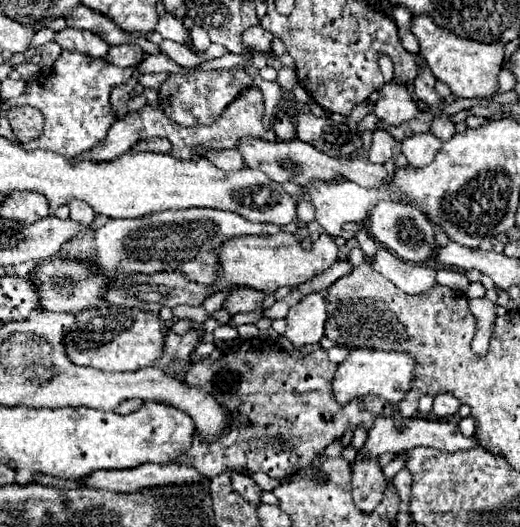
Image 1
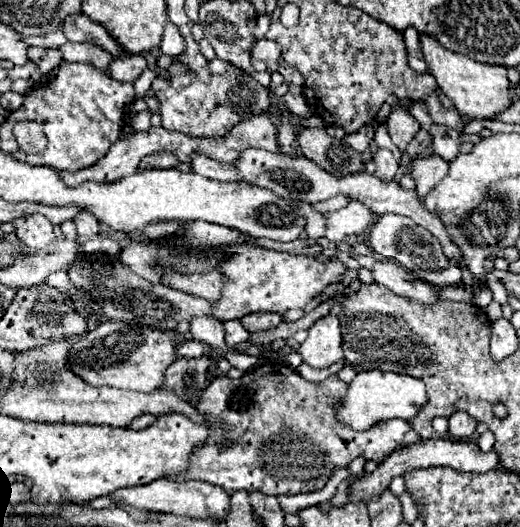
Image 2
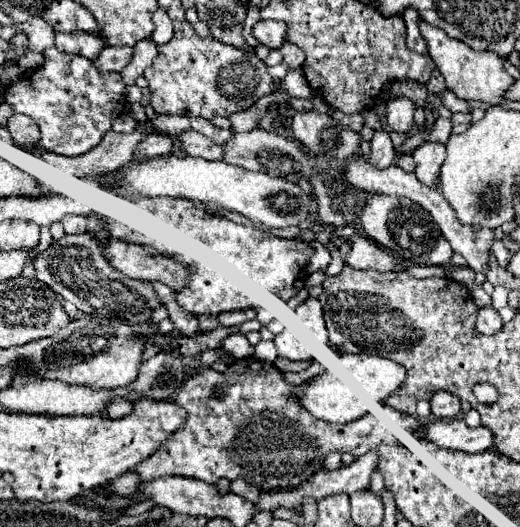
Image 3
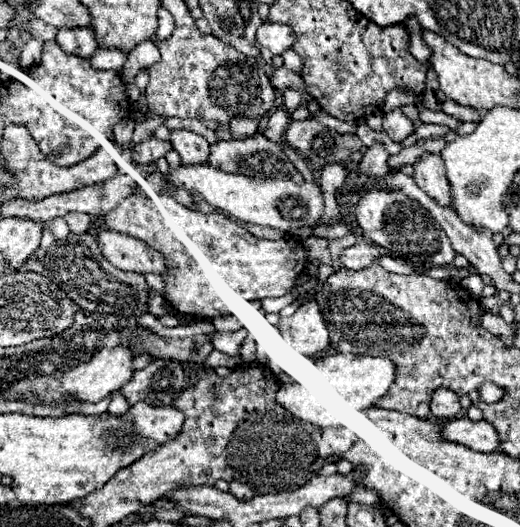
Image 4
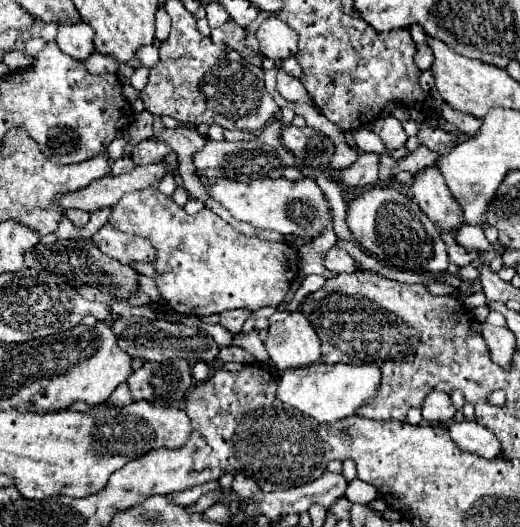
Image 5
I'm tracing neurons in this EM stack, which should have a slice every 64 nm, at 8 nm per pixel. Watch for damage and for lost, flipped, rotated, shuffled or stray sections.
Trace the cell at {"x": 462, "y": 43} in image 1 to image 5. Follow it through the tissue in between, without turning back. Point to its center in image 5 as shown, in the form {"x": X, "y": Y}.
{"x": 469, "y": 86}

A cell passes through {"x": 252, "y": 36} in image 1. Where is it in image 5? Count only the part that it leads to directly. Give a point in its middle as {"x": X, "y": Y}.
{"x": 276, "y": 39}

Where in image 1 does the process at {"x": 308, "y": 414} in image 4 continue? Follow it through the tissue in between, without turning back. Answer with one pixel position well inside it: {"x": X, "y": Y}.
{"x": 365, "y": 373}

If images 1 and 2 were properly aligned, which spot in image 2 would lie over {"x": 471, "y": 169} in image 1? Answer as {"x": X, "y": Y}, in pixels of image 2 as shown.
{"x": 476, "y": 185}

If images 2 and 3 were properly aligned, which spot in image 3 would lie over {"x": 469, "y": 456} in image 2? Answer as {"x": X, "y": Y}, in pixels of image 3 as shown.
{"x": 454, "y": 436}

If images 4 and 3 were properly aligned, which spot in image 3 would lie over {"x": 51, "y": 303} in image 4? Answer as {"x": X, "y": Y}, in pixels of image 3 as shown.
{"x": 49, "y": 305}

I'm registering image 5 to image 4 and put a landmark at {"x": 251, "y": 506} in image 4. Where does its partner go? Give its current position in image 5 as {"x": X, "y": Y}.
{"x": 256, "y": 500}

